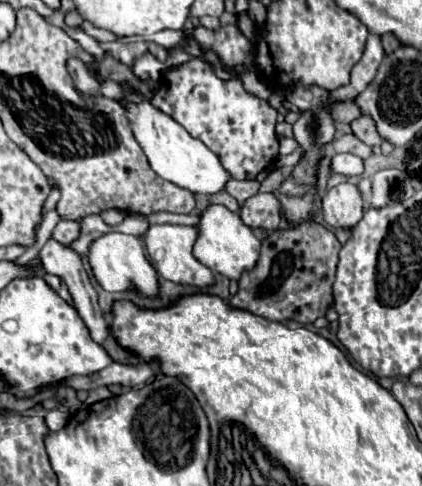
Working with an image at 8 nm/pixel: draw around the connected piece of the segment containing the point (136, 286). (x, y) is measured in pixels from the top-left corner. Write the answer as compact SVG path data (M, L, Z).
M111 232L107 236L101 236L91 244L89 250L89 264L93 268L93 274L103 290L107 292L127 292L135 290L141 296L147 298L159 298L159 274L155 266L145 256L145 244L137 236L129 234L117 234Z

